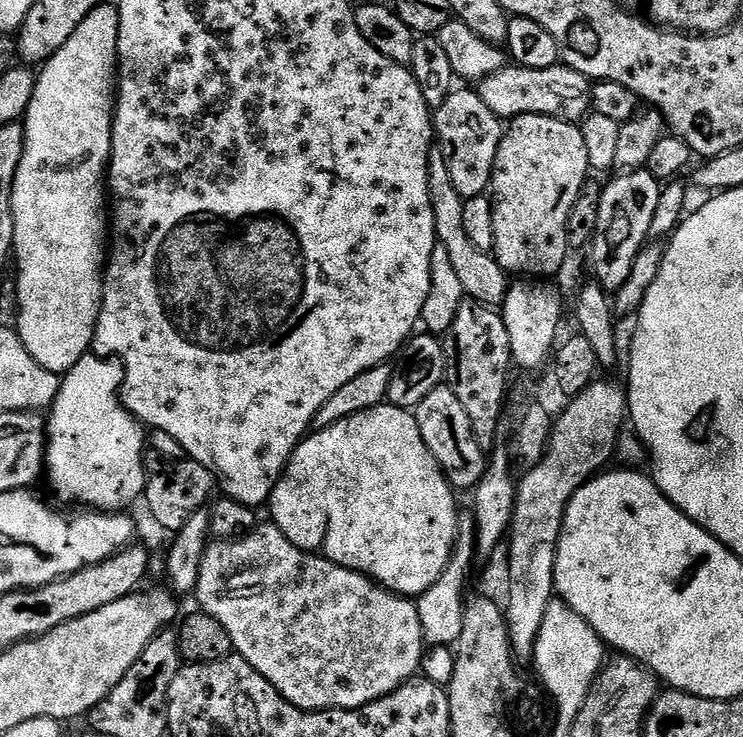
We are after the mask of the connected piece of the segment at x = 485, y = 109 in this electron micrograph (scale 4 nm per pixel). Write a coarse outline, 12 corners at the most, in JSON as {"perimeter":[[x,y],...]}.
{"perimeter":[[455,89],[433,131],[462,197],[491,185],[504,124]]}

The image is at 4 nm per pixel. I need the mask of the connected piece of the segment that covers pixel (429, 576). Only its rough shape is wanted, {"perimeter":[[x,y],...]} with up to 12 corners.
{"perimeter":[[387,402],[313,431],[274,486],[303,552],[418,598],[456,496]]}

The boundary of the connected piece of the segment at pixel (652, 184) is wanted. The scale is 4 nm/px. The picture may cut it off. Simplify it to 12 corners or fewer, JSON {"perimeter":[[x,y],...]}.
{"perimeter":[[661,181],[603,185],[591,274],[615,294],[650,240]]}

